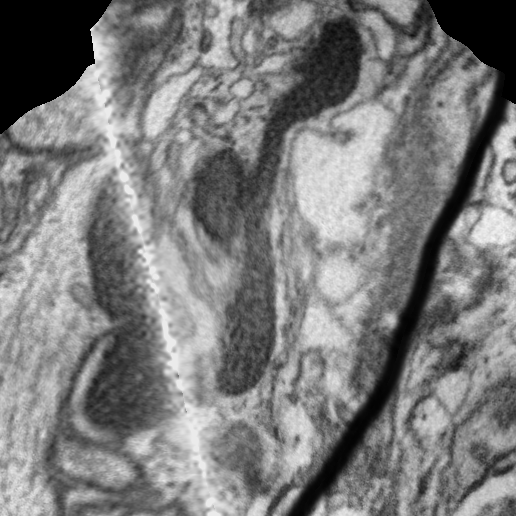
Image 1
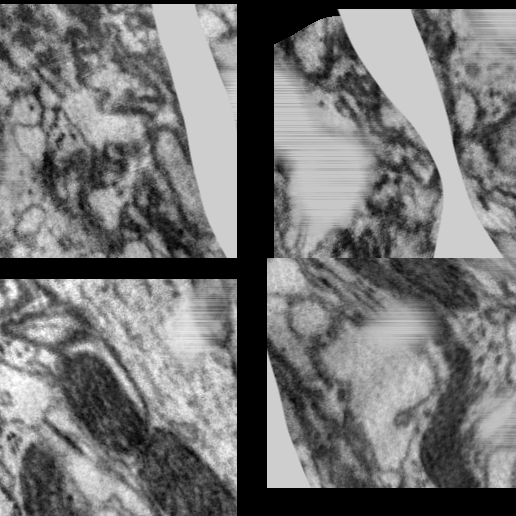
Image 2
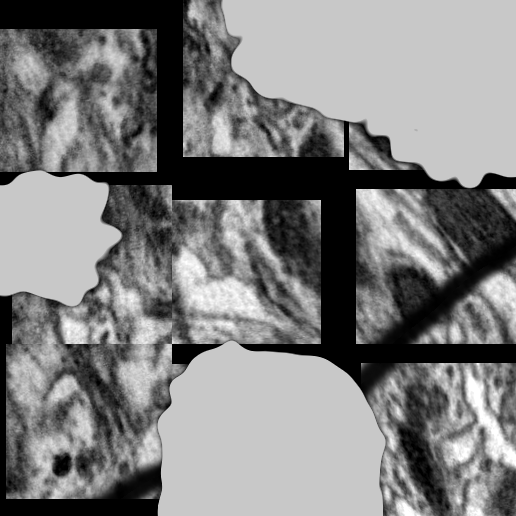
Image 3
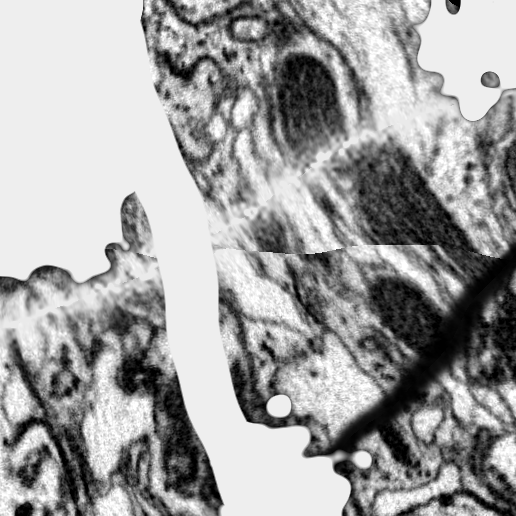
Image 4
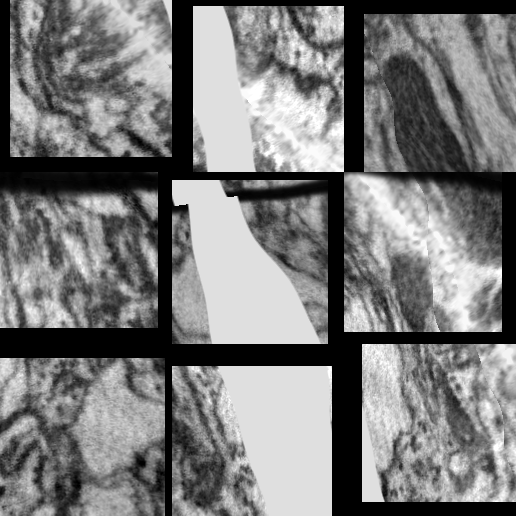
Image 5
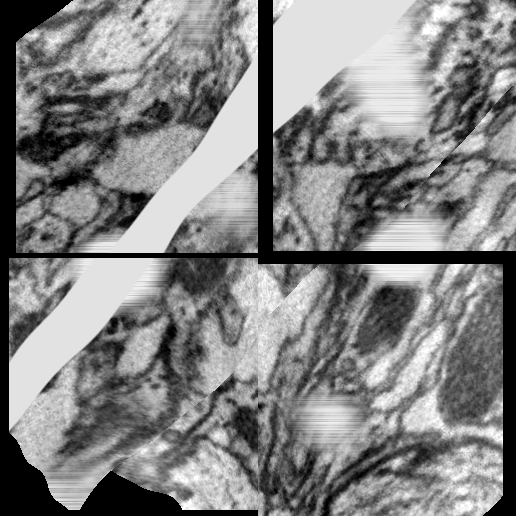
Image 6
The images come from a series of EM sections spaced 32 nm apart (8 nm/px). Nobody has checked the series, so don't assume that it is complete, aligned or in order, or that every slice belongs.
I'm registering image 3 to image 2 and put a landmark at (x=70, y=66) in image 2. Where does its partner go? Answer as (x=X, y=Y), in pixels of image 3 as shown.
(x=129, y=266)

